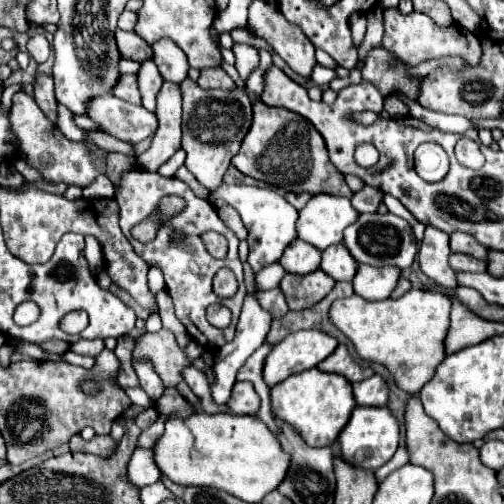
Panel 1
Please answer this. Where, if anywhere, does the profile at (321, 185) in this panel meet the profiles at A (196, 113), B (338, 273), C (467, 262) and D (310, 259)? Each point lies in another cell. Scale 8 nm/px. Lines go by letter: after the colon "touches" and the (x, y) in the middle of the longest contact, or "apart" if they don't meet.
A: touches (246, 133)
B: apart
C: apart
D: apart

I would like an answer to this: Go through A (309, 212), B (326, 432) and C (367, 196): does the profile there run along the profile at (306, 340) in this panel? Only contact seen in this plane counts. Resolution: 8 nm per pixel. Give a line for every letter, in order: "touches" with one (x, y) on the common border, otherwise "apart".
A: apart
B: touches (293, 374)
C: apart

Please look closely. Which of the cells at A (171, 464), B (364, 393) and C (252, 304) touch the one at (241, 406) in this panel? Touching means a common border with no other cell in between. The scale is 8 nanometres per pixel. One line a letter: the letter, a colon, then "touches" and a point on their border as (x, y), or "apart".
A: touches (242, 414)
B: apart
C: touches (231, 392)

